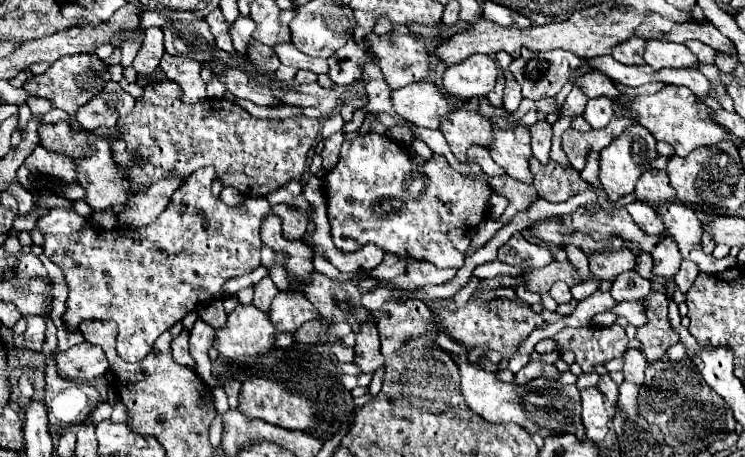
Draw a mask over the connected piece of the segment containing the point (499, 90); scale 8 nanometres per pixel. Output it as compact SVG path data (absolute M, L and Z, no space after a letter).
M499 76L495 88L487 94L487 100L489 100L493 106L501 106L501 104L503 104L503 86L505 86L505 78Z

